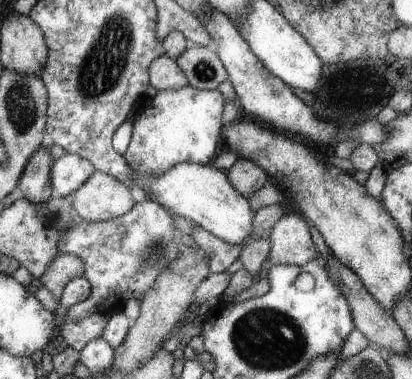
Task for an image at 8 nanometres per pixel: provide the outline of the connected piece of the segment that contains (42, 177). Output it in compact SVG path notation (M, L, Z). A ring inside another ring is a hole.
M42 146L23 170L20 177L19 189L24 199L28 199L34 205L44 205L54 193L50 183L50 167L54 159L48 153L48 146Z

